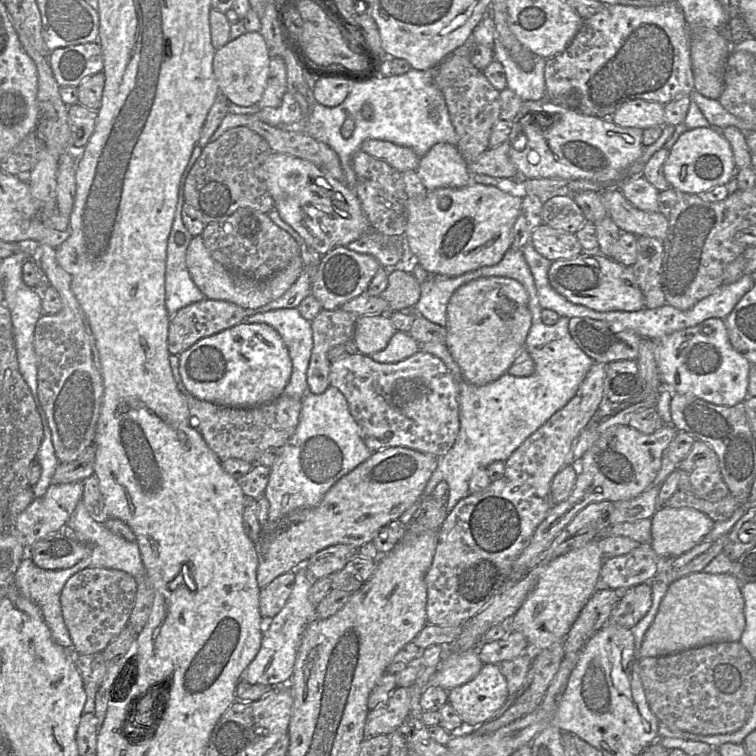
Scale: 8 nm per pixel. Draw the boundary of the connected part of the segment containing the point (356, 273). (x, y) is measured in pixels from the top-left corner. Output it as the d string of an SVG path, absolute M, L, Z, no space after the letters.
M346 246L335 248L322 256L312 284L311 295L320 302L323 309L335 310L366 292L369 283L380 268L380 263L371 255L352 251Z

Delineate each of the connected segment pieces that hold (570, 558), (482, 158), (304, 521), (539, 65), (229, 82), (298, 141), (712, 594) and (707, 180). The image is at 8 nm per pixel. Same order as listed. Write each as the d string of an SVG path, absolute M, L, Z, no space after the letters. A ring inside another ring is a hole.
M651 518L633 523L610 525L596 539L580 548L552 560L541 573L535 587L521 607L508 621L508 629L522 633L527 640L525 654L534 659L541 651L557 642L563 642L580 612L600 585L600 572L604 562L598 540L602 537L628 537L639 544L651 540Z
M504 142L496 148L487 149L473 162L467 164L470 174L484 174L495 178L513 179L519 173L510 159L511 145Z
M389 447L384 450L373 452L371 457L365 462L358 465L351 472L340 478L324 495L322 501L315 507L312 508L303 508L297 509L289 514L281 517L276 521L268 521L265 525L261 526L261 530L257 540L254 542L255 550L258 557L258 567L257 567L257 584L259 588L264 588L270 582L272 582L276 577L289 572L291 570L296 570L300 566L304 565L315 553L319 552L322 549L325 549L329 546L336 544L346 544L351 545L356 549L359 549L363 544L367 542L372 542L374 537L377 535L379 530L391 521L398 520L400 516L411 507L416 501L421 497L422 492L424 491L431 475L437 467L437 458L432 455L424 454L416 450L406 448L406 447Z
M495 40L492 50L494 60L500 62L504 67L508 89L516 93L523 101L546 99L545 58L535 56L534 69L531 72L524 72L513 61L500 40Z
M246 32L215 51L213 71L222 94L228 101L242 107L256 105L266 89L270 55L260 32Z
M255 121L248 128L263 137L273 152L307 160L334 179L343 182L344 172L339 157L325 143L305 133L283 130L262 121Z
M692 573L672 582L646 631L639 657L661 657L722 642L738 642L745 628L740 582L731 574Z
M702 127L688 129L680 135L669 151L663 172L669 186L677 192L700 195L715 187L725 186L735 176L736 165L731 146L721 131ZM681 171L686 171L683 180L680 179Z

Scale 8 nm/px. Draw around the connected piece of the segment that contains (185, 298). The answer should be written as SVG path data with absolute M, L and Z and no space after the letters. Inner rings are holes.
M175 212L168 237L165 271L165 303L170 318L181 308L206 299L192 280L186 264L186 251L192 238L183 223L182 212ZM179 232L185 235L182 245L175 242Z

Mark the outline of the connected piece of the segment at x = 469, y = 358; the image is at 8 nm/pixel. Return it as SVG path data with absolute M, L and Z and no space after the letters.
M491 276L460 286L447 305L446 345L464 378L482 386L507 373L531 327L529 297L523 285L512 278Z

